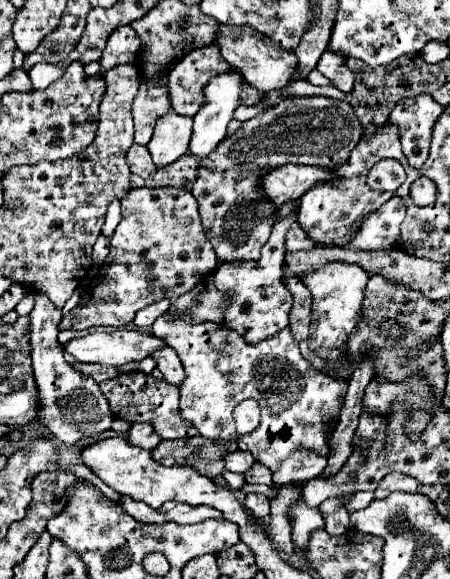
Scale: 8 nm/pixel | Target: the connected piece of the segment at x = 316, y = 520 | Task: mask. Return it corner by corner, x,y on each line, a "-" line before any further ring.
303,502
299,506
295,506
289,512
291,520
293,520
293,542
295,548
301,556
307,554
307,544
309,544
309,536
313,534
313,530
323,528
323,516
321,512
317,512
317,508
309,508

